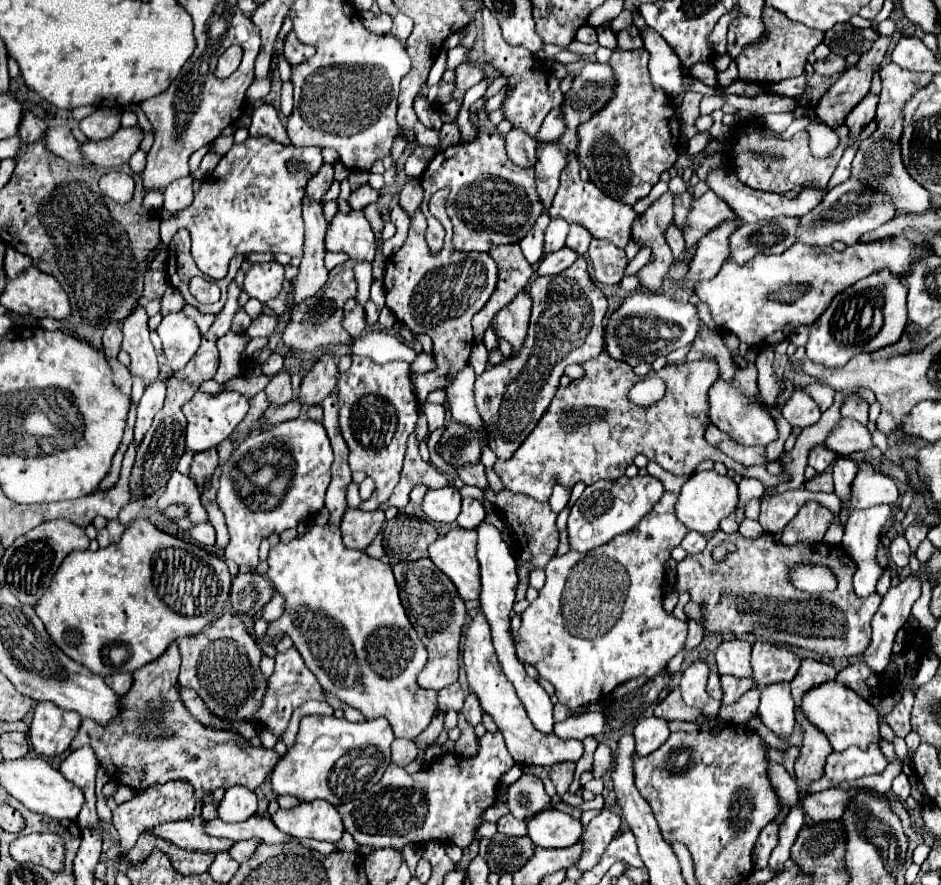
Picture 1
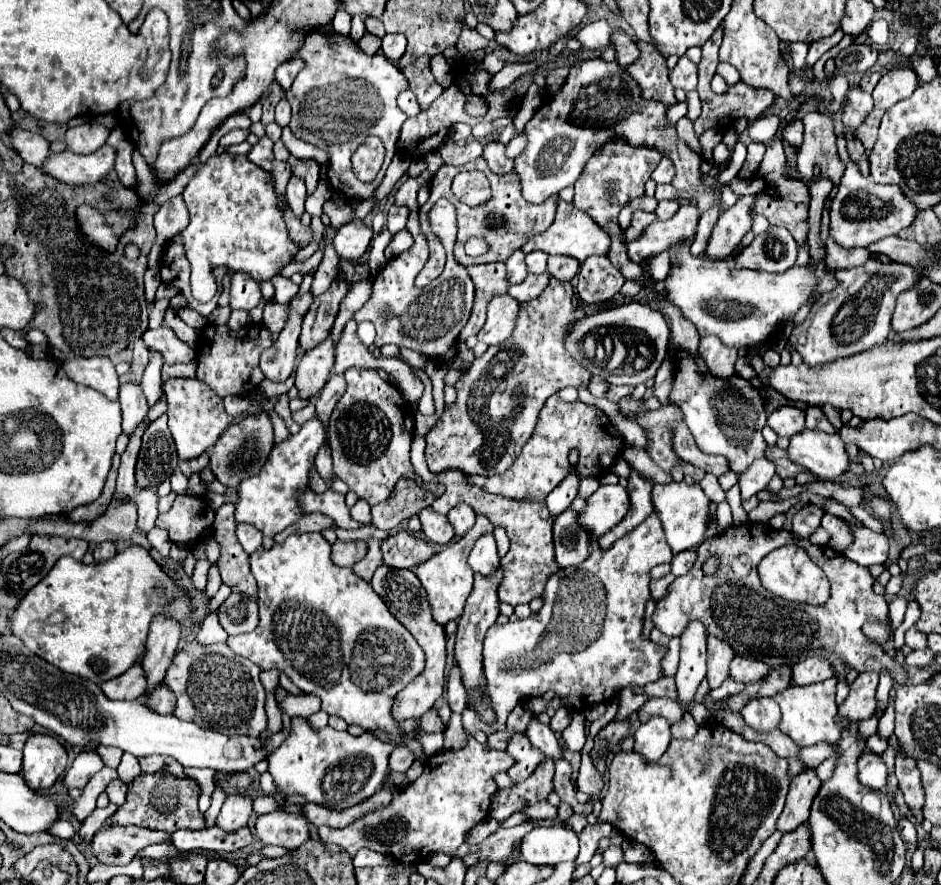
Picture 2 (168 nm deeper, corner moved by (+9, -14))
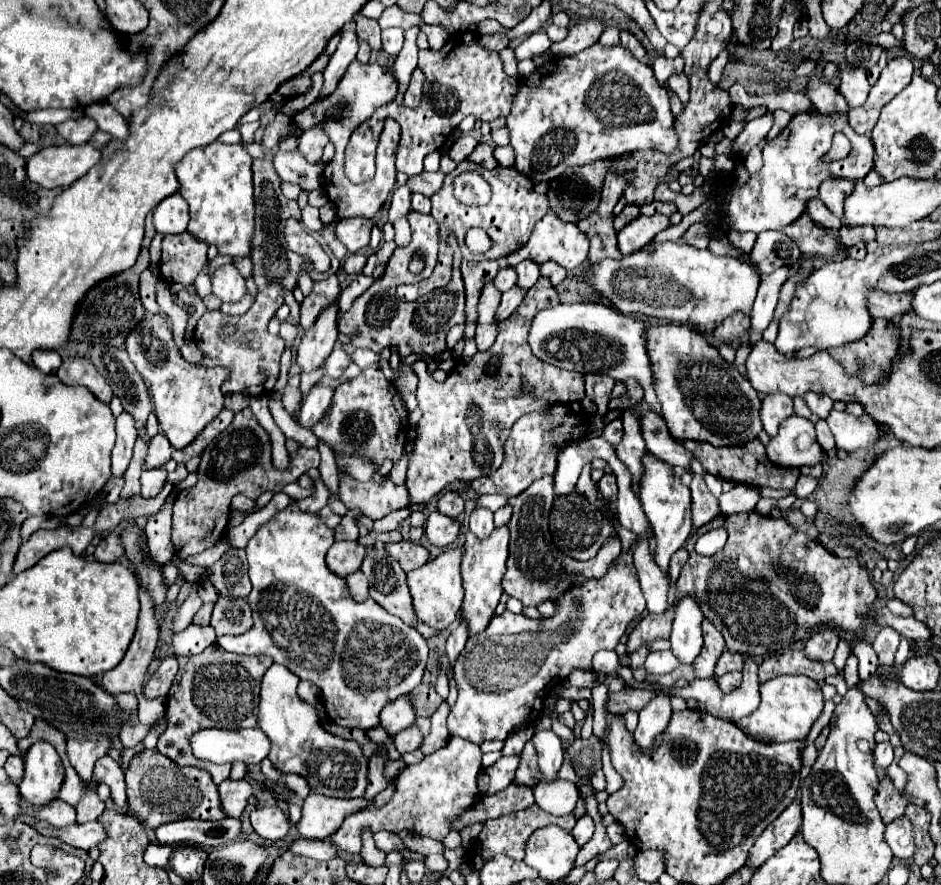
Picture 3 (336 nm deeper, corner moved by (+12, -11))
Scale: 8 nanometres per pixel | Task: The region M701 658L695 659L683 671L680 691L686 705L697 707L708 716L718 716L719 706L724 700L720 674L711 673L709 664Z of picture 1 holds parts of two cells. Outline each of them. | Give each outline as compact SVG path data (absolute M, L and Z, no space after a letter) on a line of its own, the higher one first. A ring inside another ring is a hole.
M695 659L691 665L683 671L680 680L680 691L686 705L697 707L708 716L718 716L719 706L722 704L711 697L706 690L710 668L706 660Z
M717 672L709 674L708 683L706 686L707 693L716 701L724 700L723 688L721 687L720 674Z

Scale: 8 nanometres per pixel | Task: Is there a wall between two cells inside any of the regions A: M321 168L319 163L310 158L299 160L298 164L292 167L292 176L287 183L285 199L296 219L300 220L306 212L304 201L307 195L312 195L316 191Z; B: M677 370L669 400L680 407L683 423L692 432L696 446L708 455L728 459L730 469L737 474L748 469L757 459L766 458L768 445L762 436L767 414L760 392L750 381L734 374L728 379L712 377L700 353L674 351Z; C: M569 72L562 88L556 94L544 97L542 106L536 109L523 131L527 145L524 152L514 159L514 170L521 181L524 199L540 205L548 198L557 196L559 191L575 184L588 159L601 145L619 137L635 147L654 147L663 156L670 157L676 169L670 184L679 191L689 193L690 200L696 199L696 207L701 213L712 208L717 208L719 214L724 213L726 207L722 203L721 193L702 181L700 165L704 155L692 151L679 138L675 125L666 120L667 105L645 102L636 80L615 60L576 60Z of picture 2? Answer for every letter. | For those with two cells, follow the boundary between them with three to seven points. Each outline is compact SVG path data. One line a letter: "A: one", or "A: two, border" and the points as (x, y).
A: two, border (292, 174), (303, 181), (307, 194)
B: one
C: one

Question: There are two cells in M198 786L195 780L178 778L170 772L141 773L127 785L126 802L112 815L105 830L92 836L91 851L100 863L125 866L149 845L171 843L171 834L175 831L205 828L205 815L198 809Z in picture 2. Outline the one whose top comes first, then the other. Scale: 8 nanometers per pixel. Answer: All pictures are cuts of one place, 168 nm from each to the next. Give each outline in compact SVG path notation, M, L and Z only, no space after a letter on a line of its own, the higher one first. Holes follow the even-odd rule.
M170 772L153 775L141 773L127 785L126 802L112 815L111 824L145 827L175 833L181 829L197 830L205 828L205 815L198 809L199 785L191 778L178 778Z
M111 823L93 835L89 842L100 863L115 866L130 864L142 849L155 843L171 843L171 833Z

